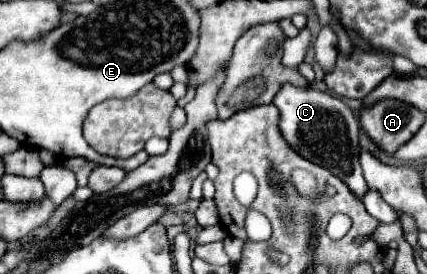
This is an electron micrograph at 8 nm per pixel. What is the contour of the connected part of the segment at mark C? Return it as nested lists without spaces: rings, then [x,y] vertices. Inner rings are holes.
[[[283,85],[273,99],[273,105],[279,109],[279,129],[289,147],[297,153],[301,153],[305,159],[329,169],[333,175],[337,175],[341,181],[349,185],[349,189],[363,197],[367,191],[361,165],[357,161],[359,157],[359,119],[349,109],[347,103],[341,99],[317,91],[313,87],[297,89],[293,85]]]

